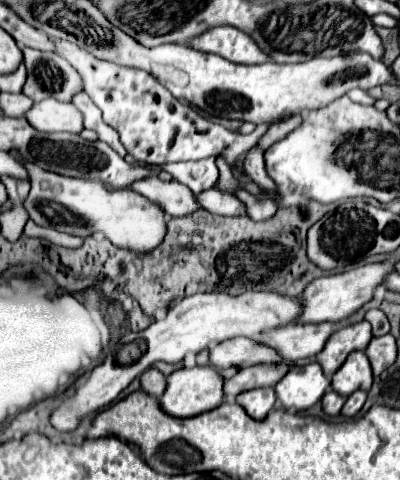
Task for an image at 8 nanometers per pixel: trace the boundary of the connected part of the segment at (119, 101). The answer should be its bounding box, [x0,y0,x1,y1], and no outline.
[52,38,284,208]

